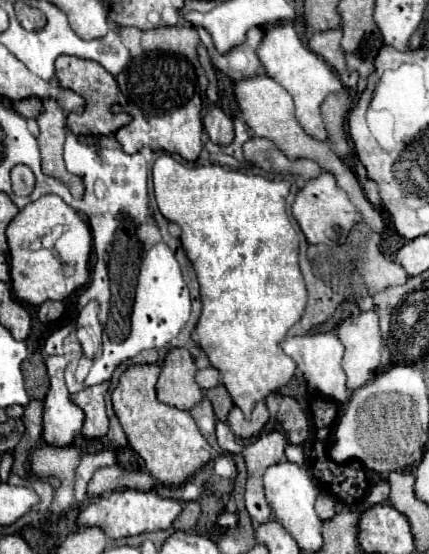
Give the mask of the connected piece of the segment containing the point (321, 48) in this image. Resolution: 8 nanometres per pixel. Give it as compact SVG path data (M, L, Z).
M331 29L331 31L315 33L309 39L309 49L313 53L321 55L331 67L335 67L335 71L339 73L339 77L347 85L347 89L355 89L357 87L357 77L355 77L355 73L347 71L343 51L341 51L339 43L341 43L341 29Z

